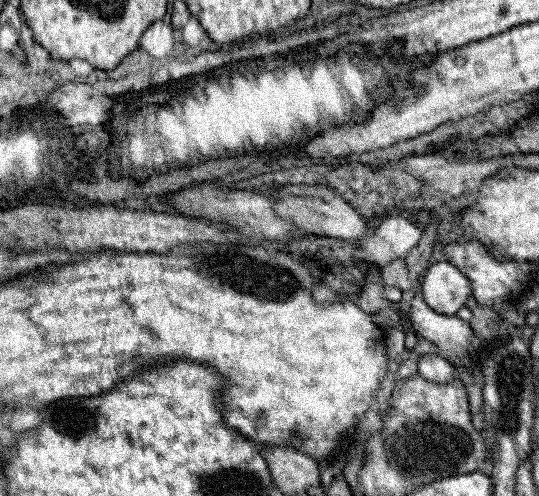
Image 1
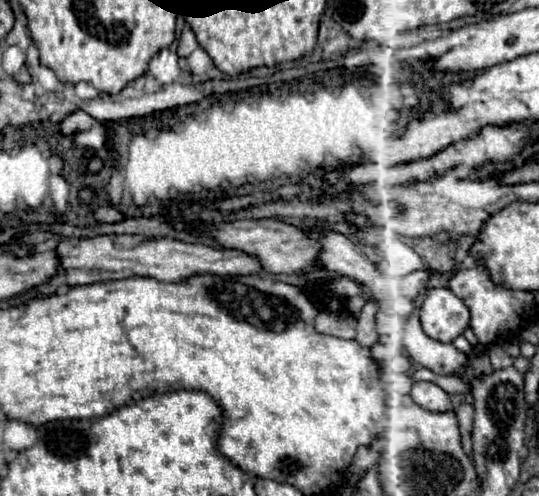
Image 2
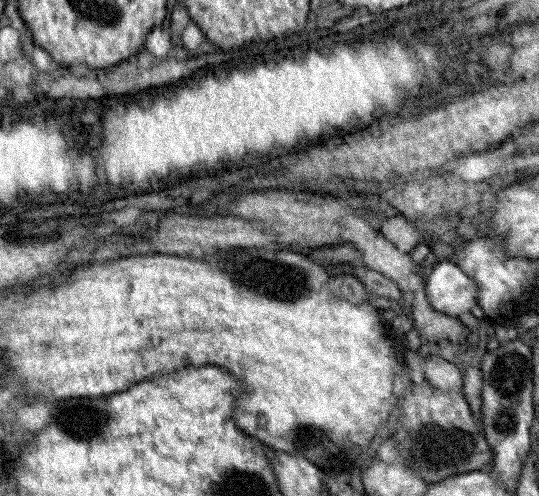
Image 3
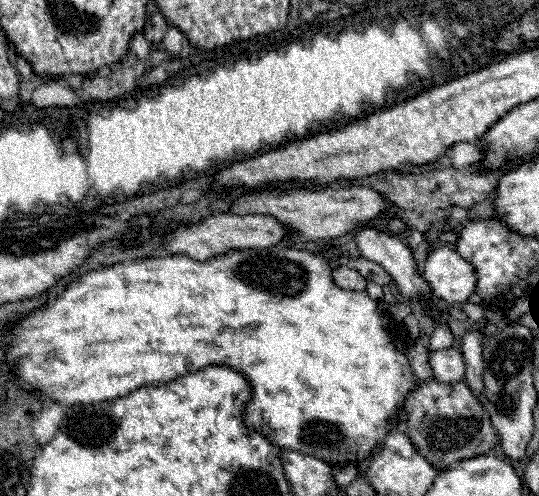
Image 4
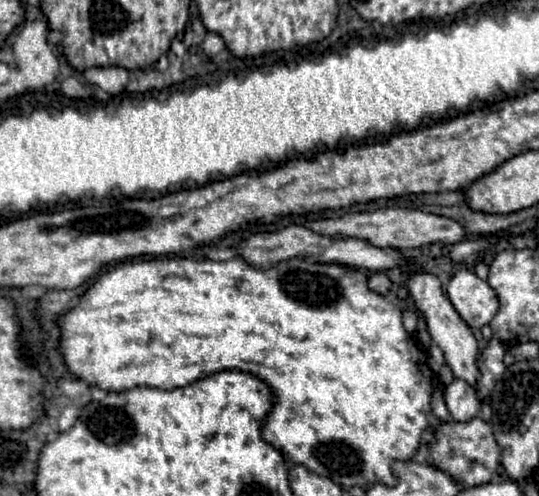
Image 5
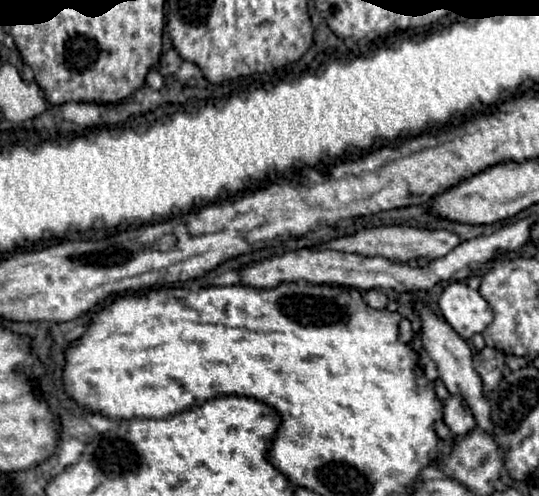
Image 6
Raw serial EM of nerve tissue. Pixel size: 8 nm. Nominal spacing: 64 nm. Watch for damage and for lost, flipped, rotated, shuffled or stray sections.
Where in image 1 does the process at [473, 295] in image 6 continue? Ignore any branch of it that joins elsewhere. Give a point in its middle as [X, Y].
[445, 288]

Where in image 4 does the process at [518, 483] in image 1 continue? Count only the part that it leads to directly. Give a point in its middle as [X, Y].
[537, 478]

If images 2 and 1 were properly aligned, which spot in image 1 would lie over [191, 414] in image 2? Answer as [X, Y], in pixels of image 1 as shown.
[200, 387]

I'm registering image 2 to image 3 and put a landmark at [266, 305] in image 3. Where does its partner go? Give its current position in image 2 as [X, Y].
[261, 335]

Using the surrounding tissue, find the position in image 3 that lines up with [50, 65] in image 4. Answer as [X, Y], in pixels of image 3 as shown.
[67, 57]

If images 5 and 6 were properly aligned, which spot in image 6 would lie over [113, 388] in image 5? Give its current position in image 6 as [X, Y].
[110, 419]

